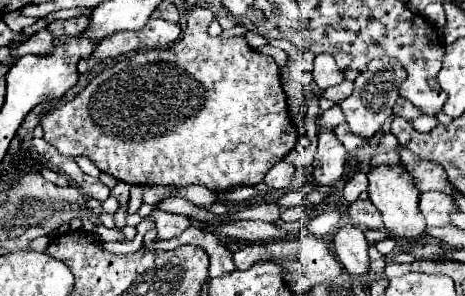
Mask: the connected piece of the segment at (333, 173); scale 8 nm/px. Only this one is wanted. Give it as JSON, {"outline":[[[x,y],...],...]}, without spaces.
{"outline":[[[328,128],[318,134],[318,150],[314,156],[314,182],[316,186],[334,184],[346,172],[346,148]]]}

